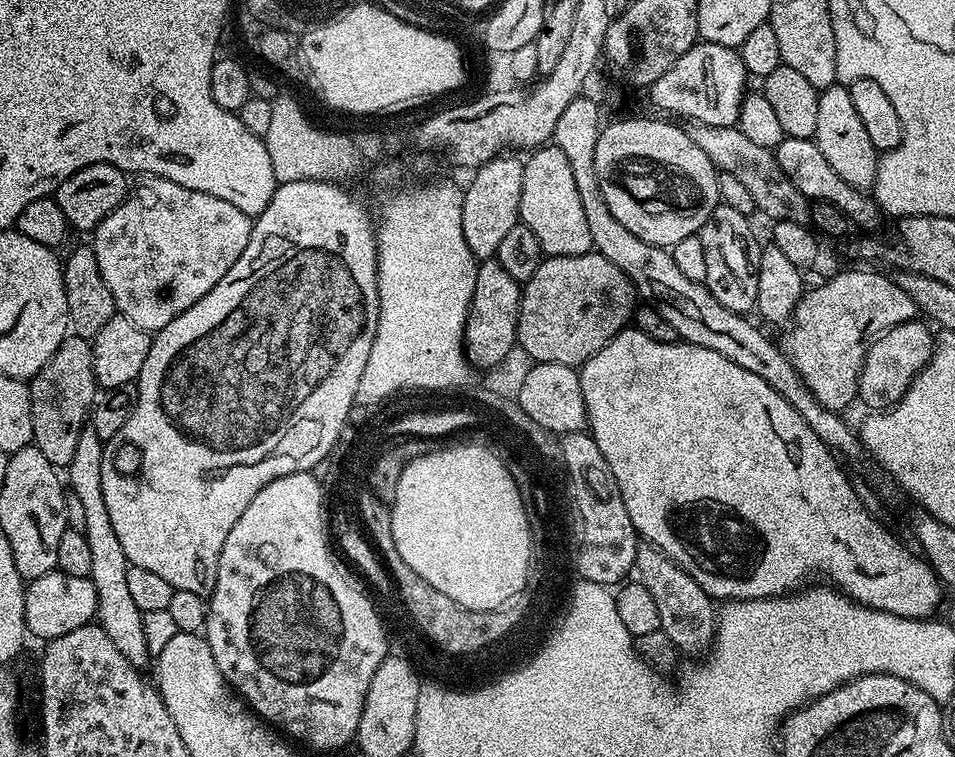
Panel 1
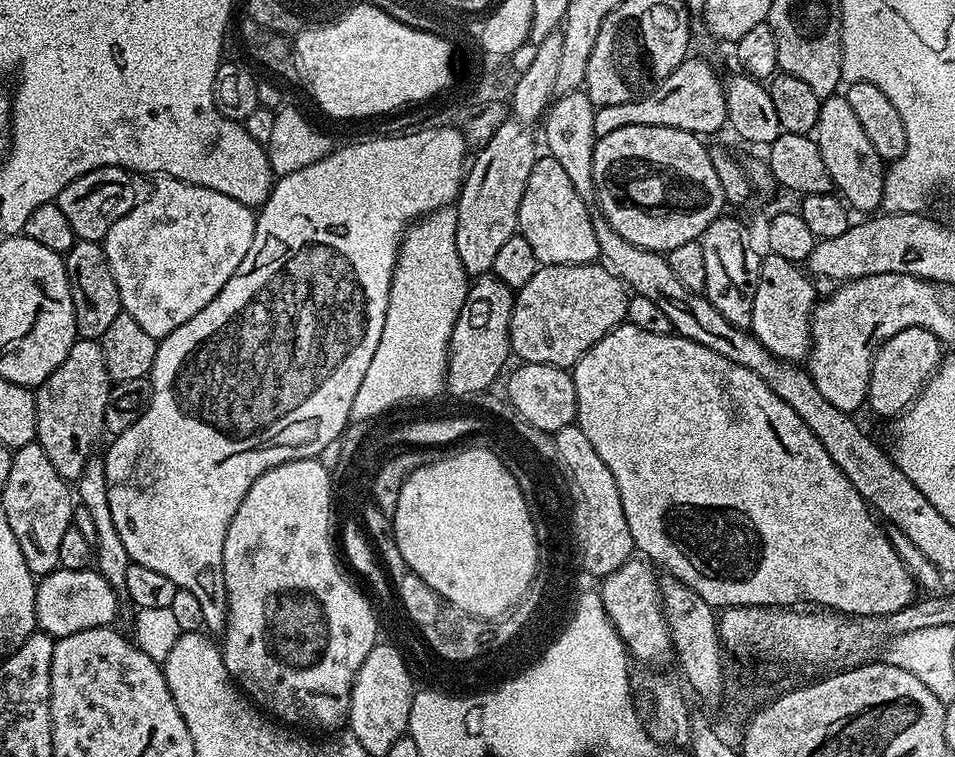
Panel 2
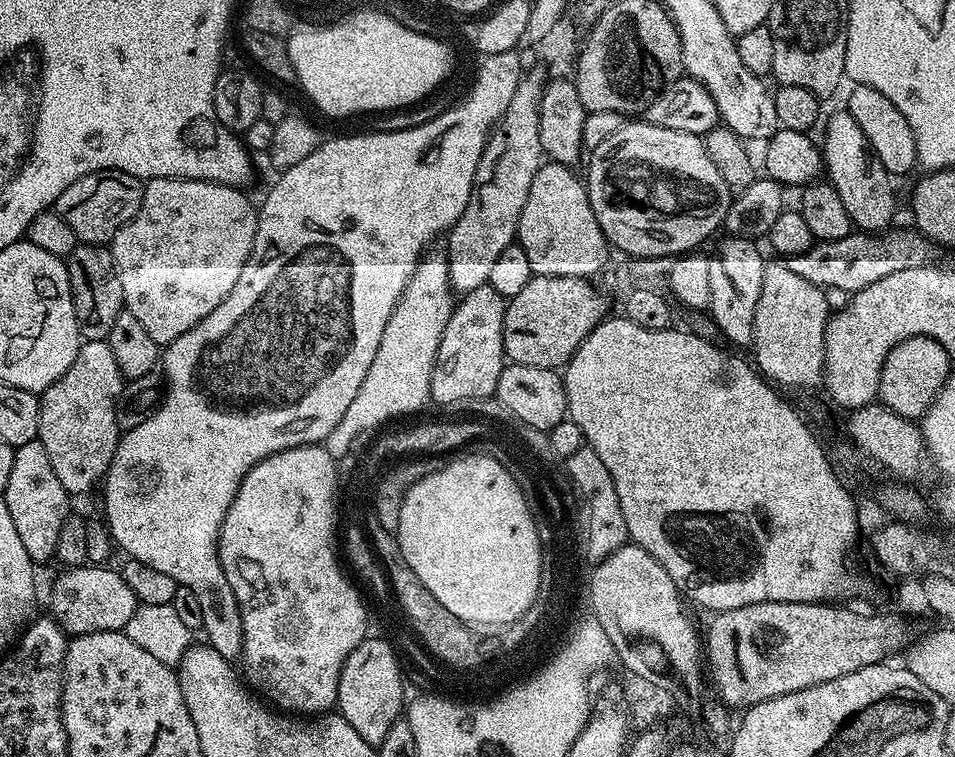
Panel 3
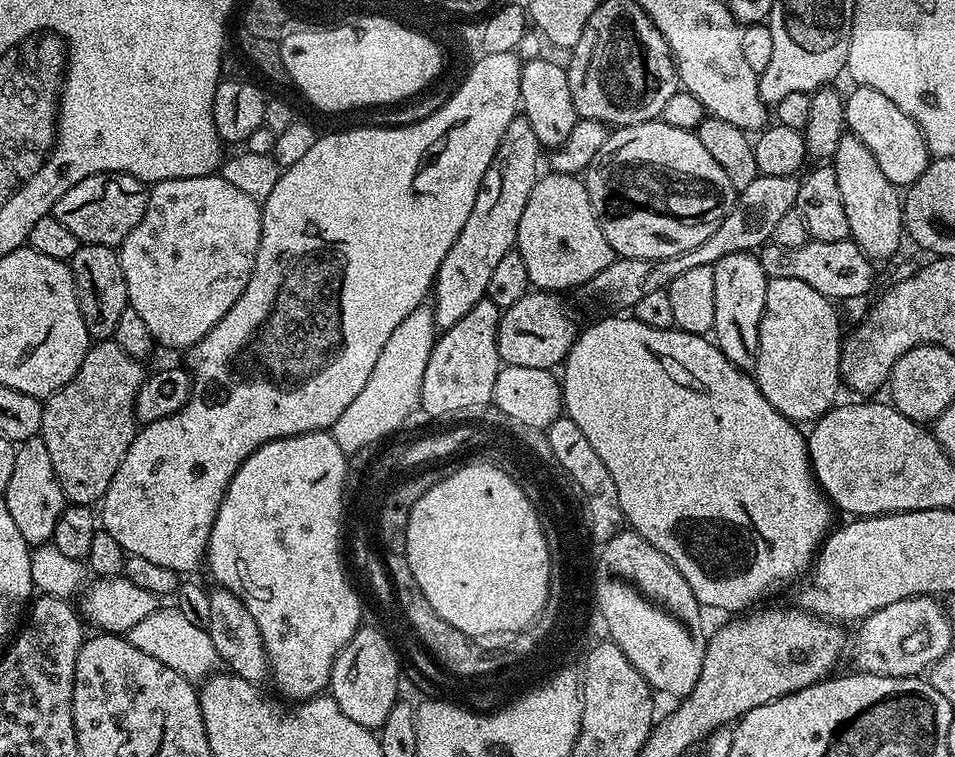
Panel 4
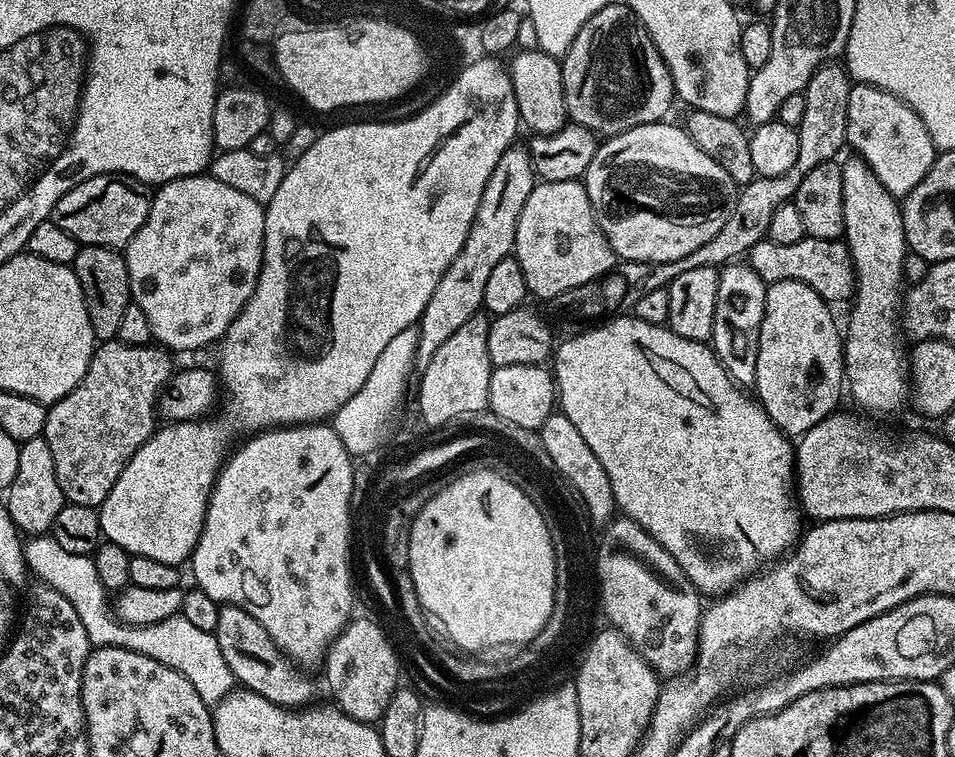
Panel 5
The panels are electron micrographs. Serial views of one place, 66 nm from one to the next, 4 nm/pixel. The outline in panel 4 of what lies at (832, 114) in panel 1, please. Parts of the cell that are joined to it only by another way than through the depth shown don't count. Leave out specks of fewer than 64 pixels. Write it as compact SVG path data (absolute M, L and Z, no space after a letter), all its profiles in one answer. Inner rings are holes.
M851 134L842 136L830 163L838 178L838 190L842 194L842 206L846 210L846 222L850 222L851 240L868 255L869 261L891 261L901 251L902 241L906 236L901 189L892 184L886 174L882 174L874 154L870 154L870 149Z

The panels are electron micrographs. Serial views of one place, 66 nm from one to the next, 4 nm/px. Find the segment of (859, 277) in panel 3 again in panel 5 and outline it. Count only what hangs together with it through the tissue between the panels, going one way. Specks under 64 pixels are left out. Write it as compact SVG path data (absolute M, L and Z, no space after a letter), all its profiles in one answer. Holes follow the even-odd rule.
M805 236L798 242L774 242L765 238L748 251L746 263L768 284L797 280L810 286L810 290L829 302L851 301L856 291L856 271L852 265L852 255L843 239L823 240Z

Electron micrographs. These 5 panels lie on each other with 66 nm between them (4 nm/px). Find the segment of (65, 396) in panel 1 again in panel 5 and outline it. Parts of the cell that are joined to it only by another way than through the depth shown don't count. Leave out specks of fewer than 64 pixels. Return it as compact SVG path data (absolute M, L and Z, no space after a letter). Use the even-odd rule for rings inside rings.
M119 338L105 340L97 347L95 354L90 358L90 366L86 370L82 382L78 382L78 386L74 386L74 390L70 390L70 394L66 394L66 398L62 398L58 403L48 408L48 417L46 418L43 438L50 446L50 454L54 454L54 474L58 474L58 486L62 486L64 498L67 503L99 509L100 503L103 502L110 490L110 486L114 486L114 482L118 482L118 474L122 474L126 462L130 462L130 458L134 458L136 451L152 437L152 433L158 427L156 399L160 397L160 392L174 374L172 359L174 359L173 353L163 346L153 346L152 344L123 344Z

